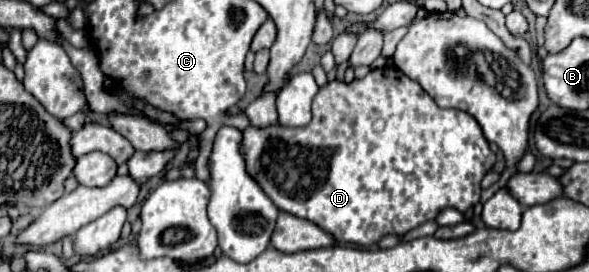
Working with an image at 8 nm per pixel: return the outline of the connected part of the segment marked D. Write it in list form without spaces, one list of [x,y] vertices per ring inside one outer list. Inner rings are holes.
[[[395,66],[387,68],[377,68],[371,70],[363,80],[353,80],[351,84],[333,80],[325,86],[321,86],[319,94],[313,100],[313,120],[303,126],[303,128],[289,128],[289,126],[269,126],[269,128],[255,128],[249,126],[243,130],[243,154],[247,162],[247,172],[259,182],[259,186],[265,190],[265,194],[273,200],[273,204],[279,210],[285,210],[289,214],[295,214],[299,218],[305,218],[313,224],[317,224],[321,230],[331,234],[335,242],[339,244],[357,244],[357,246],[371,246],[377,244],[381,236],[385,234],[405,234],[413,230],[415,226],[433,220],[441,210],[445,208],[457,208],[459,212],[467,212],[471,206],[479,202],[481,196],[481,178],[493,168],[495,164],[495,154],[489,150],[489,142],[485,140],[477,120],[463,112],[463,110],[453,110],[453,108],[439,108],[431,96],[411,78],[407,78],[401,70]]]

